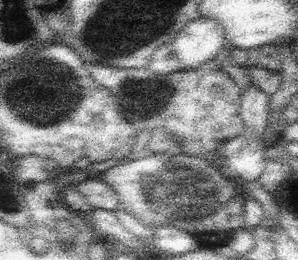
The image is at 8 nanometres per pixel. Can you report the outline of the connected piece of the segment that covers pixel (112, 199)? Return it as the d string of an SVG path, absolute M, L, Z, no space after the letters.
M102 174L99 175L100 177L88 177L88 181L77 185L80 195L90 205L89 209L119 211L118 194L106 183Z

